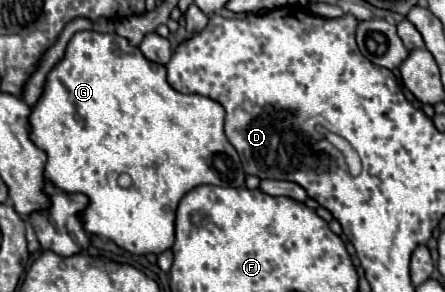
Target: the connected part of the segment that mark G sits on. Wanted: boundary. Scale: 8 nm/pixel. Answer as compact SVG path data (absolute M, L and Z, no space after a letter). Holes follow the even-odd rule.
M80 31L76 33L68 47L66 47L66 55L64 59L50 71L44 93L40 97L40 101L36 103L36 107L32 109L30 115L30 123L32 123L32 133L30 139L48 155L46 161L46 181L52 181L56 187L60 187L66 193L84 193L90 199L90 205L86 207L82 221L84 221L84 229L90 235L100 235L106 239L112 239L118 247L134 253L134 255L160 255L168 249L172 249L174 245L174 213L176 207L180 203L180 199L194 187L198 185L220 185L220 187L234 187L240 189L246 185L246 173L242 169L242 161L236 153L236 149L230 145L230 141L224 135L224 109L220 103L202 97L202 95L184 95L174 91L168 81L166 81L166 67L152 63L148 59L144 59L144 55L140 53L138 47L128 45L128 41L124 37L118 37L114 33L96 33L96 31ZM120 173L128 173L132 177L132 187L130 189L122 189L118 185L118 175Z

